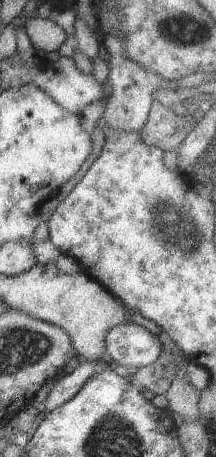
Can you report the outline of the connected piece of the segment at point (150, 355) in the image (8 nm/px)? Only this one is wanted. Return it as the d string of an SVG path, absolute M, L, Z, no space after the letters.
M121 323L105 335L106 358L113 365L140 369L152 365L163 352L158 337L144 327Z

